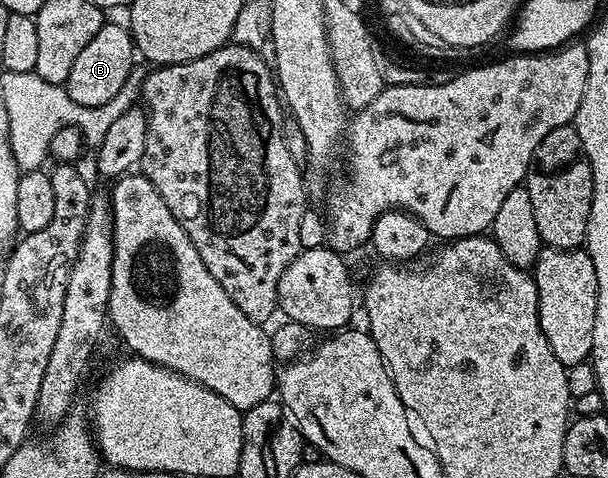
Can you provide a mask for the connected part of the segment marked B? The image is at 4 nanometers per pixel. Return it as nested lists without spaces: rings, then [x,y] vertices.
[[[104,23],[98,34],[78,53],[78,58],[74,58],[74,66],[70,66],[70,74],[63,86],[66,94],[81,106],[98,107],[110,102],[130,75],[138,53],[131,31],[120,24]]]

